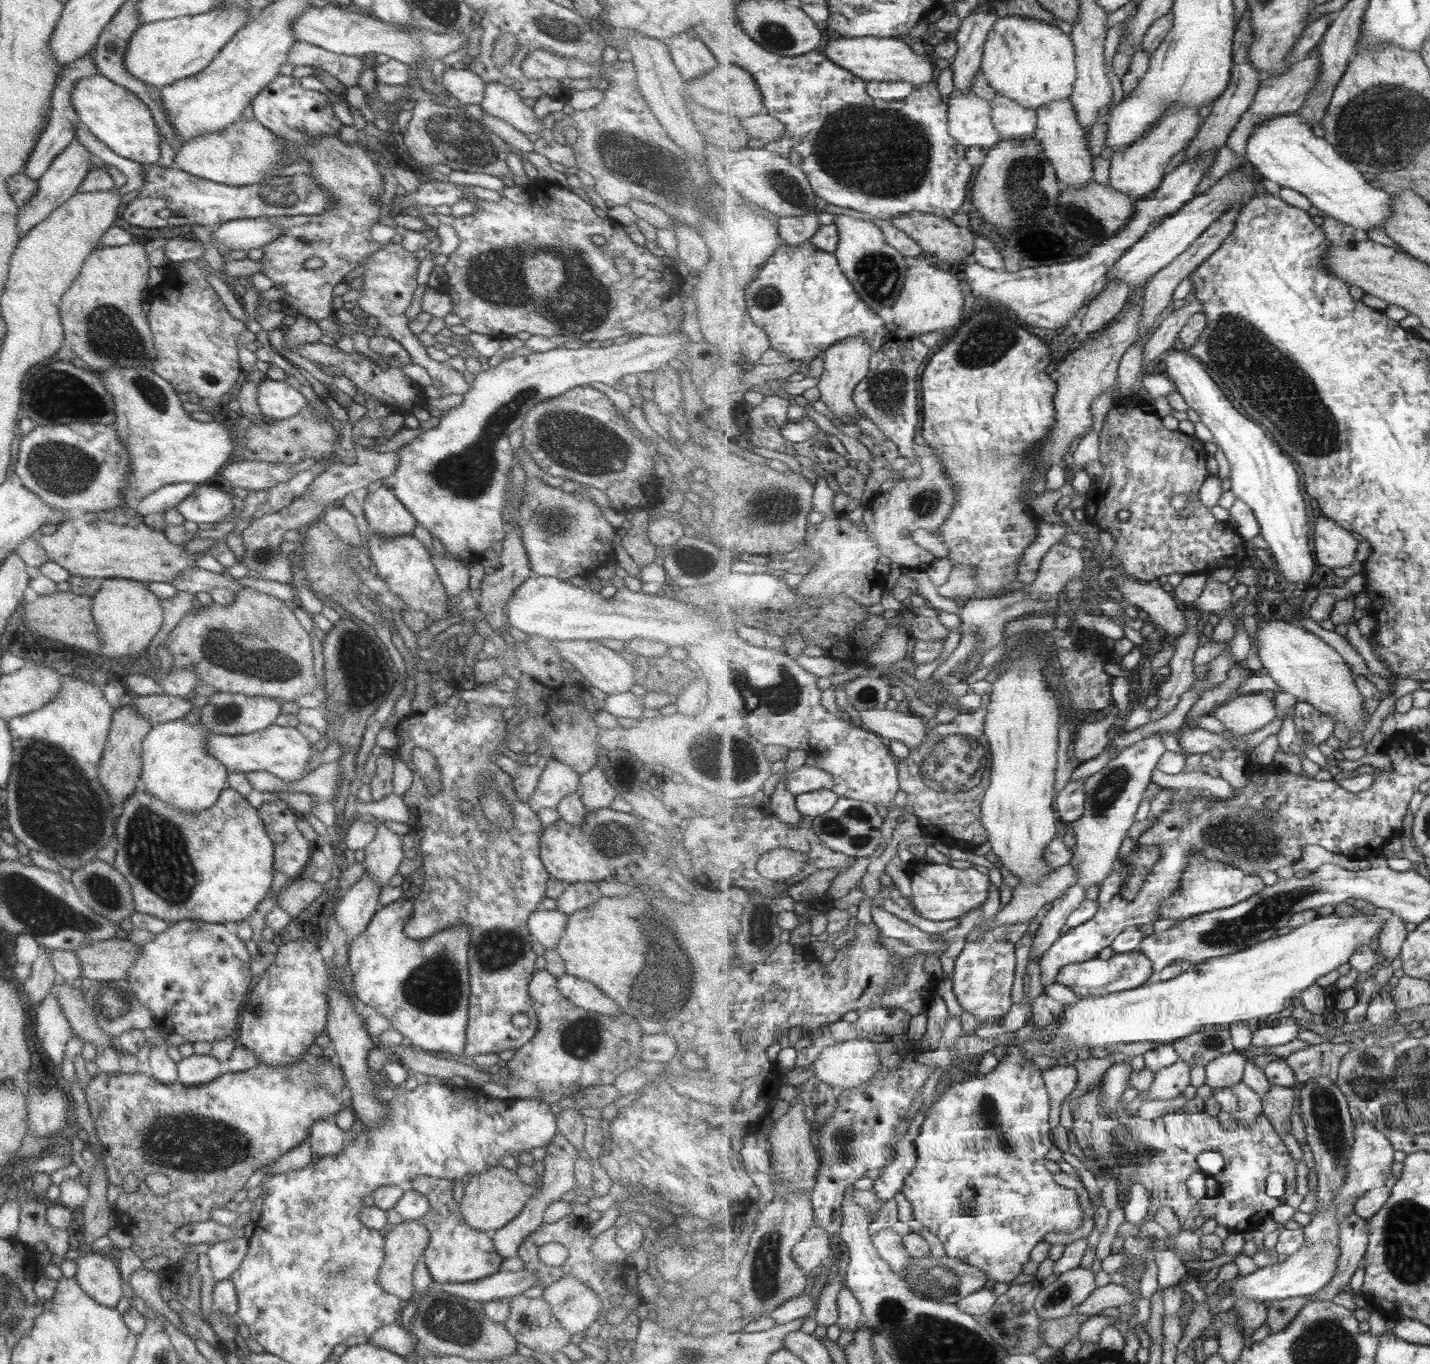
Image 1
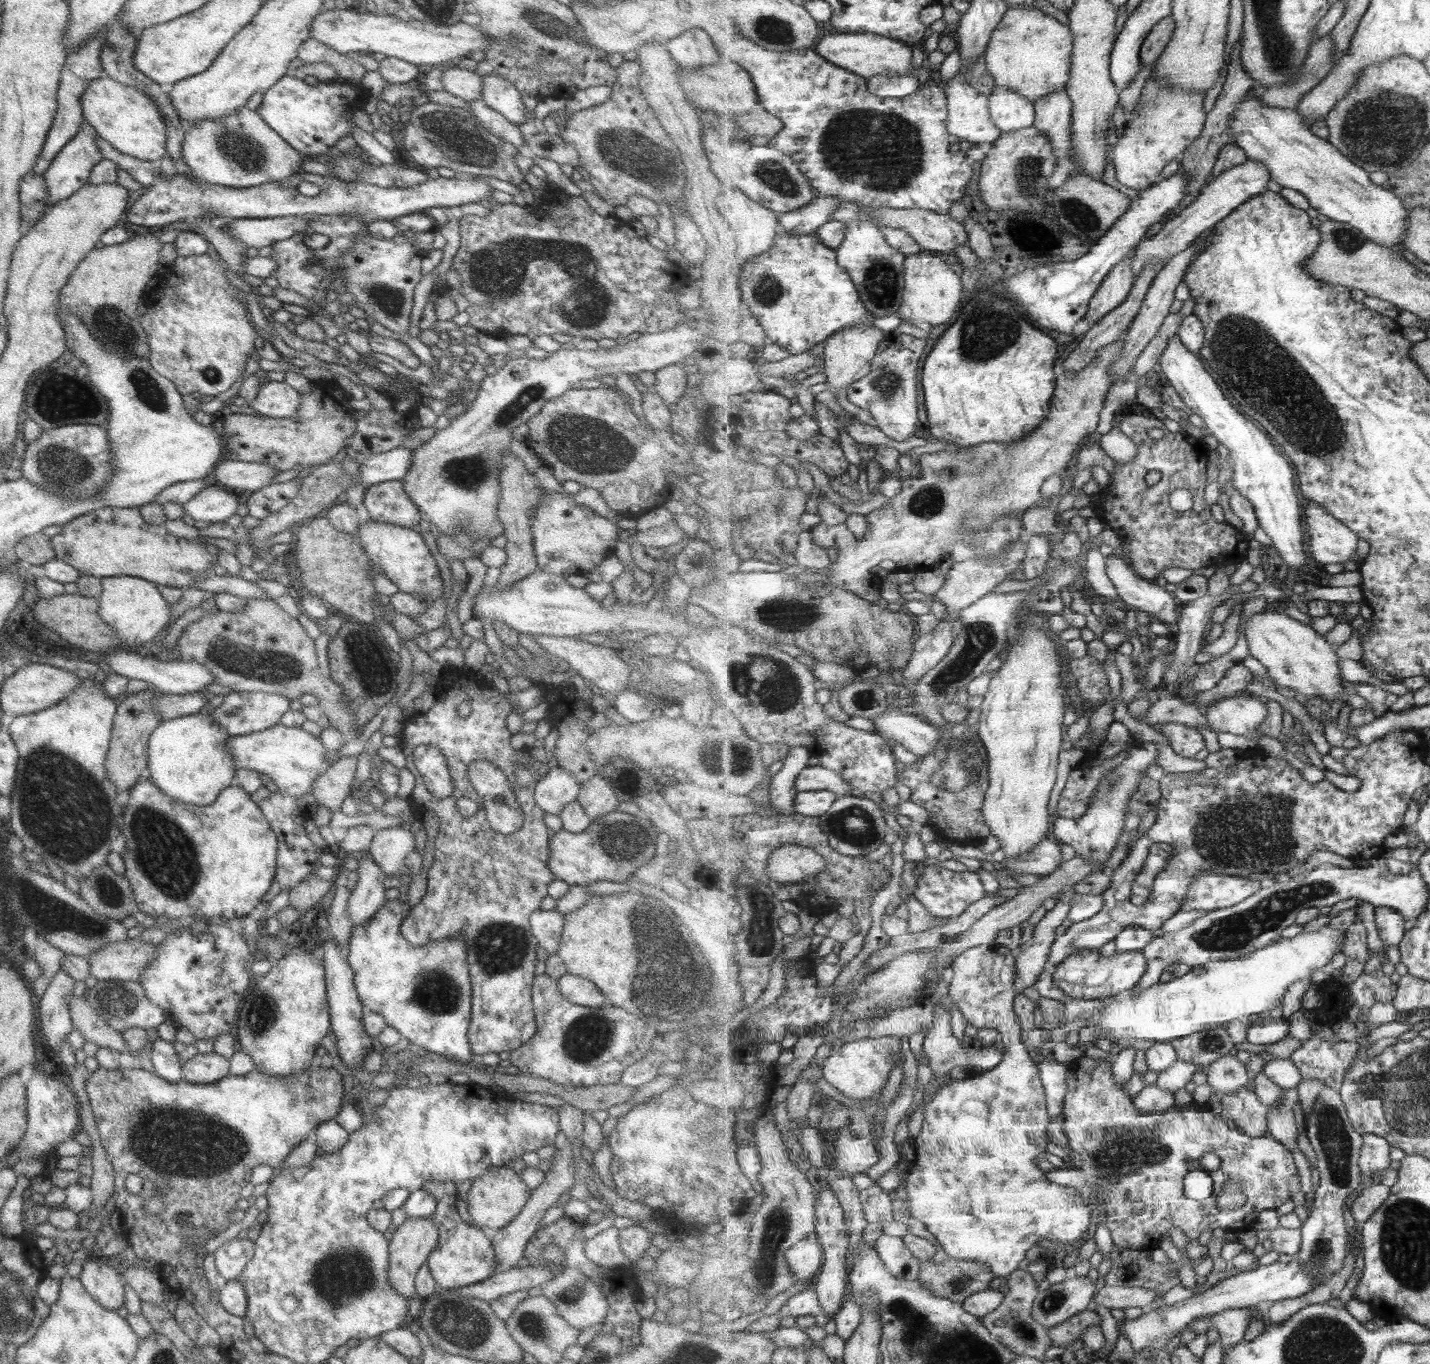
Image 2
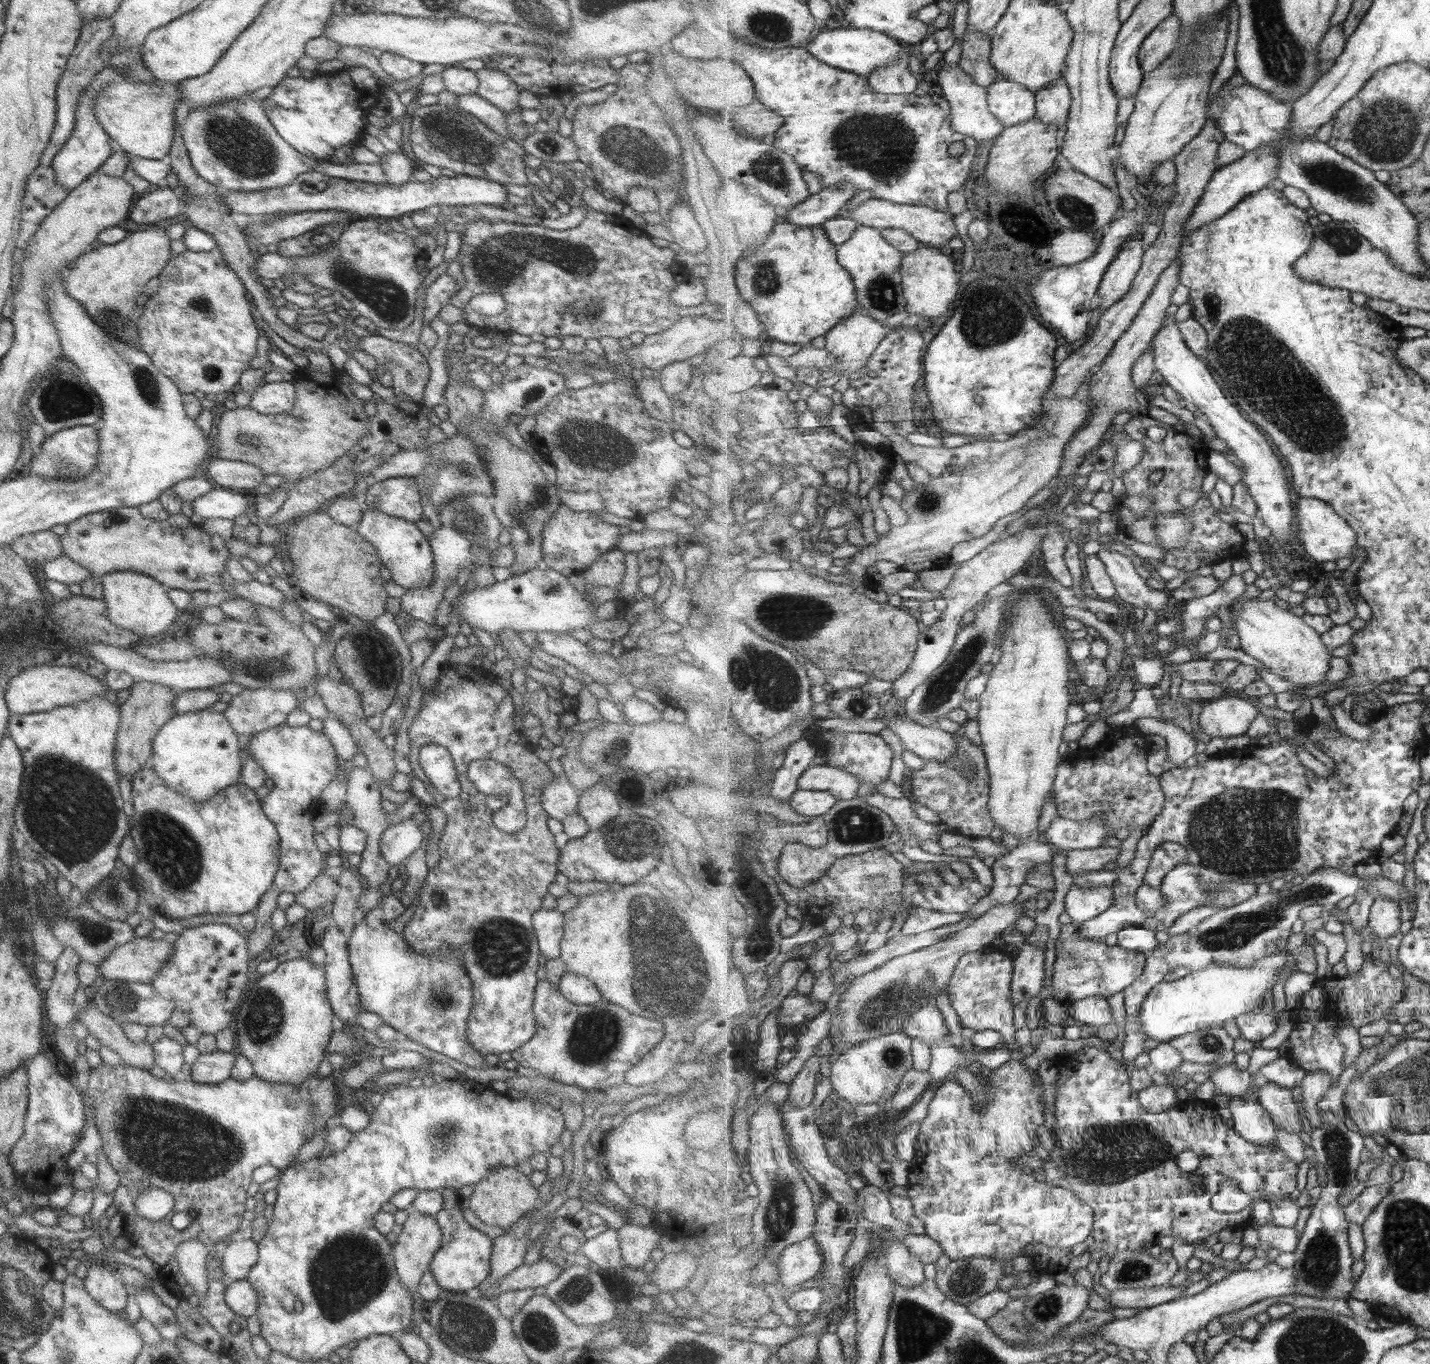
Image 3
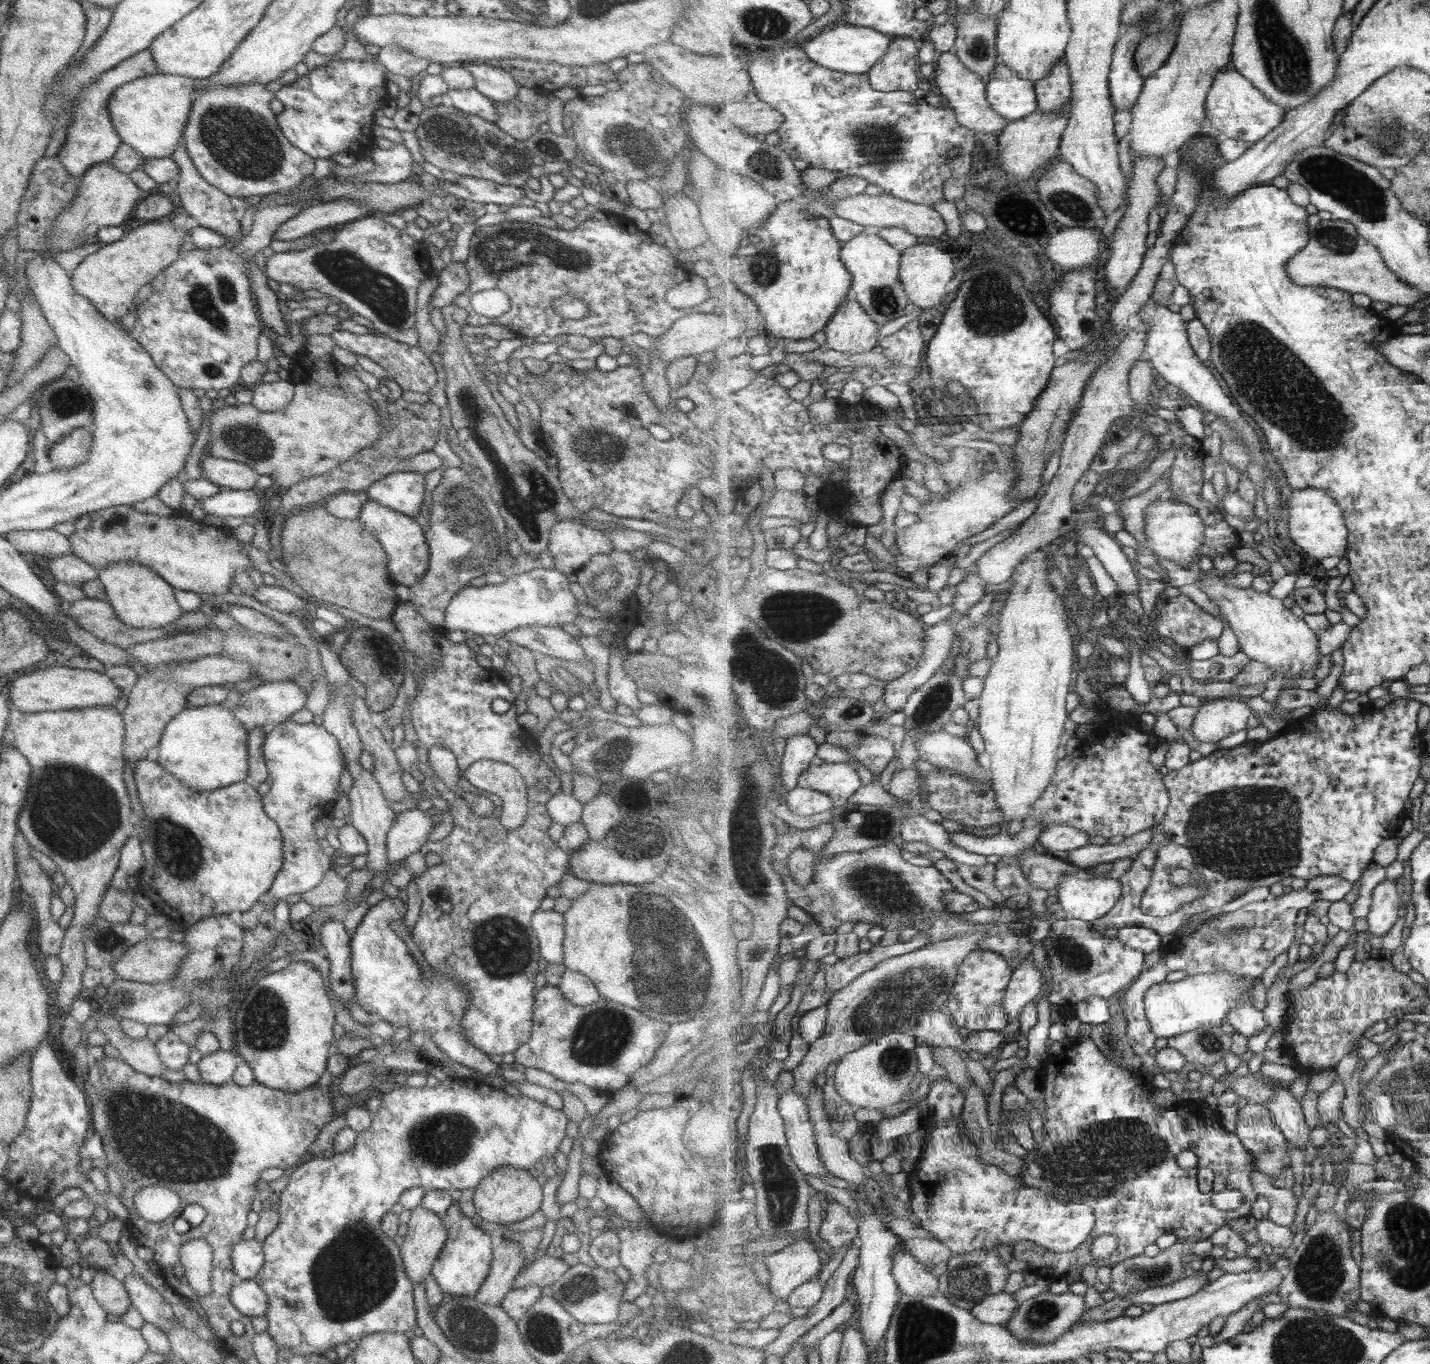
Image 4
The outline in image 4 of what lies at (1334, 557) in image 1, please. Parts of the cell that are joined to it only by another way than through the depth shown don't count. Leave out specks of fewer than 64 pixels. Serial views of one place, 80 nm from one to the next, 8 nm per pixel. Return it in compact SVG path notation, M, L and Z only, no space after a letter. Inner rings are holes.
M1318 488L1294 489L1287 499L1290 538L1307 554L1321 560L1329 556L1342 558L1349 551L1350 529L1346 525L1341 505L1334 496Z

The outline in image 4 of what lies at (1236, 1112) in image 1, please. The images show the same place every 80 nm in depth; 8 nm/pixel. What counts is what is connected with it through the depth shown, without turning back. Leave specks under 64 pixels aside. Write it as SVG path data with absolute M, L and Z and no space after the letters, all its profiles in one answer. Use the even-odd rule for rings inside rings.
M1242 1102L1237 1111L1235 1133L1248 1152L1254 1154L1256 1169L1262 1173L1279 1174L1292 1164L1288 1140L1275 1122L1274 1114L1265 1105Z

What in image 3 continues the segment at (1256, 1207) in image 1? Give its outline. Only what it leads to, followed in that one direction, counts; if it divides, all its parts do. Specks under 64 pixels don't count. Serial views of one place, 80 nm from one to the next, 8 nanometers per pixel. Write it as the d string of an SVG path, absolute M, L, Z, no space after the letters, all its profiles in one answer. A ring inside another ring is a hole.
M1087 1046L1080 1051L1071 1053L1070 1055L1058 1055L1053 1058L1055 1066L1059 1069L1059 1074L1057 1077L1056 1084L1056 1097L1055 1097L1055 1110L1053 1112L1054 1117L1056 1118L1056 1127L1054 1128L1053 1136L1055 1148L1048 1153L1047 1162L1044 1162L1040 1167L1034 1170L1035 1178L1039 1182L1044 1182L1055 1187L1068 1188L1073 1190L1075 1195L1079 1195L1079 1198L1083 1200L1086 1204L1089 1204L1094 1209L1094 1230L1091 1233L1091 1237L1082 1244L1077 1245L1073 1249L1063 1249L1060 1248L1045 1248L1043 1244L1031 1244L1029 1248L1025 1248L1021 1255L1029 1256L1033 1261L1033 1266L1037 1268L1040 1272L1047 1275L1052 1275L1056 1273L1060 1268L1067 1267L1071 1259L1076 1256L1081 1256L1081 1254L1089 1253L1091 1260L1101 1262L1105 1258L1105 1247L1107 1247L1109 1253L1119 1253L1127 1250L1131 1251L1147 1251L1150 1247L1158 1245L1158 1239L1164 1236L1171 1236L1175 1238L1181 1238L1187 1243L1196 1244L1201 1241L1205 1241L1205 1238L1213 1236L1215 1233L1222 1232L1225 1228L1240 1228L1244 1227L1247 1223L1253 1221L1253 1206L1245 1208L1242 1212L1237 1212L1235 1214L1227 1214L1223 1212L1218 1212L1212 1208L1212 1202L1210 1200L1211 1196L1215 1196L1221 1185L1228 1180L1236 1180L1238 1185L1241 1187L1241 1190L1247 1192L1251 1195L1257 1202L1269 1202L1269 1196L1289 1196L1292 1192L1297 1190L1297 1172L1299 1172L1299 1166L1294 1161L1291 1160L1286 1152L1279 1146L1257 1146L1256 1144L1251 1144L1245 1138L1243 1138L1234 1127L1227 1127L1223 1118L1216 1112L1214 1106L1207 1106L1205 1101L1200 1101L1199 1099L1190 1098L1187 1099L1187 1108L1179 1110L1179 1108L1171 1108L1165 1112L1154 1113L1150 1110L1147 1110L1141 1104L1139 1100L1139 1091L1133 1090L1131 1088L1131 1078L1127 1074L1127 1067L1123 1066L1123 1063L1117 1062L1115 1058L1111 1058L1109 1050L1097 1048L1097 1046ZM1185 1150L1191 1150L1199 1156L1200 1163L1195 1171L1191 1172L1182 1172L1181 1168L1177 1166L1177 1156ZM1196 1173L1205 1177L1205 1188L1207 1190L1207 1198L1195 1197L1192 1196L1194 1190L1194 1184L1192 1183L1192 1178Z

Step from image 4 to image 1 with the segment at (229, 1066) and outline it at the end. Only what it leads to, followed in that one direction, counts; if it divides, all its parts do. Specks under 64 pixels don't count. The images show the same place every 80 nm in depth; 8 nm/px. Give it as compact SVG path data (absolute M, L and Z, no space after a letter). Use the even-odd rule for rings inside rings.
M193 1053L176 1062L176 1081L188 1087L205 1084L222 1073L221 1067L221 1063L211 1055Z

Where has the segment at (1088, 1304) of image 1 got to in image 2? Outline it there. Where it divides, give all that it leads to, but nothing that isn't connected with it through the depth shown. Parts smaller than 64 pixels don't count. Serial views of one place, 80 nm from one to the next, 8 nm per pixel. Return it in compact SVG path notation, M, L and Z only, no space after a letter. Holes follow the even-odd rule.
M1105 1286L1095 1295L1091 1301L1092 1311L1097 1308L1097 1304L1111 1308L1141 1308L1147 1310L1150 1304L1157 1300L1157 1289L1147 1290L1143 1287L1125 1286Z

